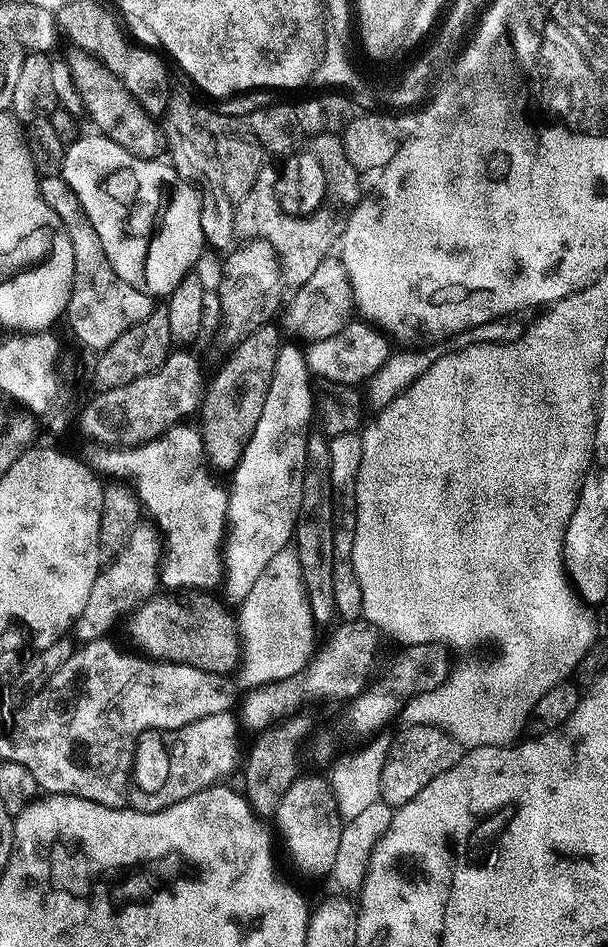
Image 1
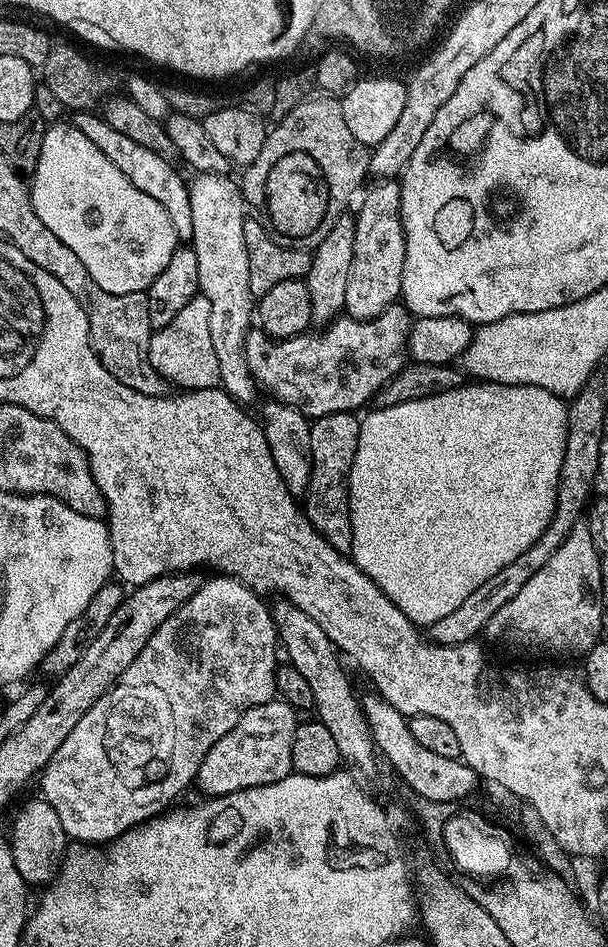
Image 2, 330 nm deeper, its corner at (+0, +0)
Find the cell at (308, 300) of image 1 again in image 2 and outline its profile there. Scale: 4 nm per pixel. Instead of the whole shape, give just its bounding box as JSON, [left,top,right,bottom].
[344,178,406,320]

